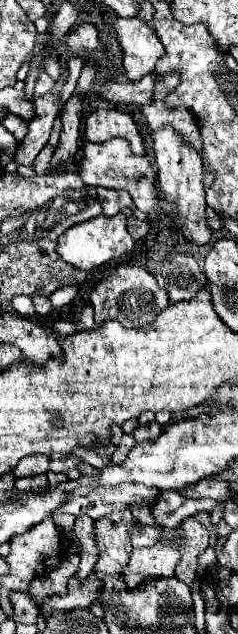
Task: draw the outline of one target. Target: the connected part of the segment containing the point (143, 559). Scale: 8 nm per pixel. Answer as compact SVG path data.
M160 542L152 548L134 548L128 566L122 570L128 586L136 586L148 578L172 576L178 564L178 550L162 546Z

